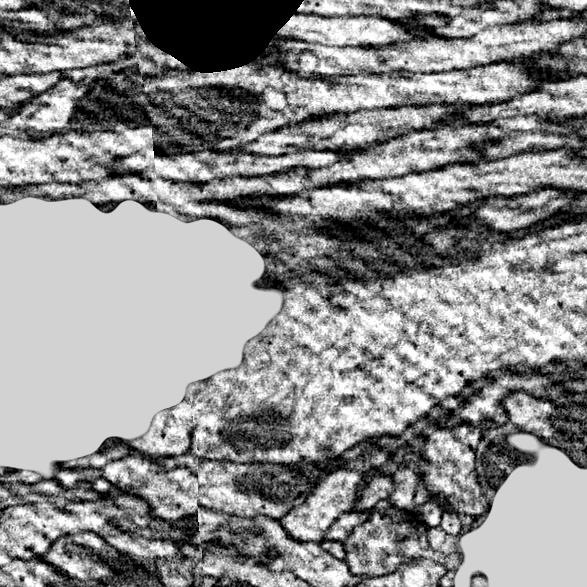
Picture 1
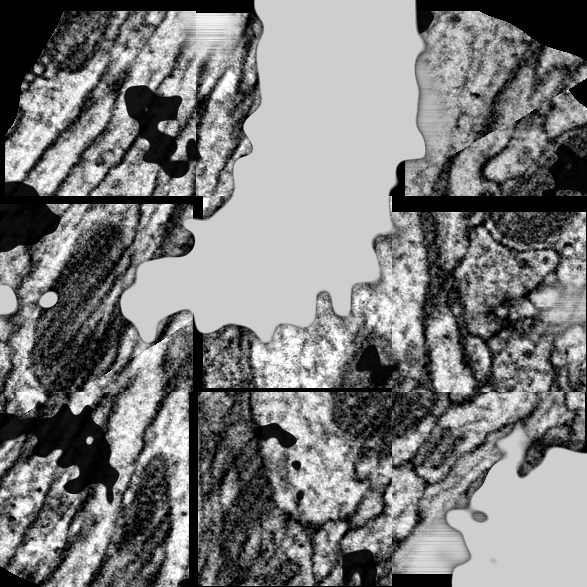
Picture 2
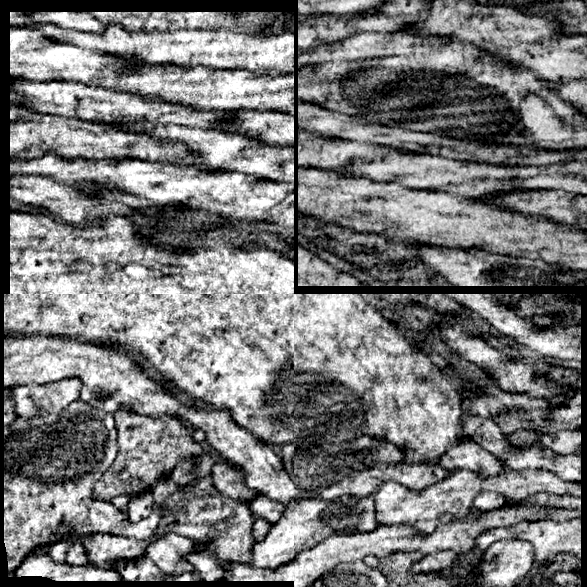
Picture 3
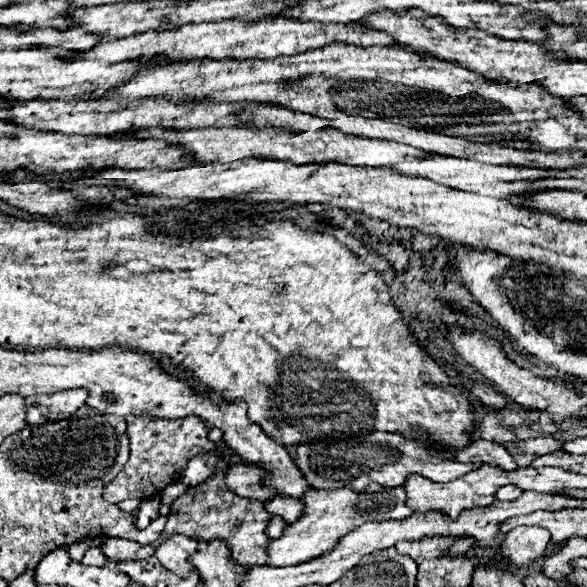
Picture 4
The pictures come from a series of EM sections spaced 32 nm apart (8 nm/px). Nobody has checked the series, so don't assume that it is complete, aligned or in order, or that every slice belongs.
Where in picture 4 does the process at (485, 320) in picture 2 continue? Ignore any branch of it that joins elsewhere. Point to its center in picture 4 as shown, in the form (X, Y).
(161, 451)

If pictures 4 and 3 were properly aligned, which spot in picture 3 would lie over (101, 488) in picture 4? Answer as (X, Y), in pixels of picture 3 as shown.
(89, 485)

